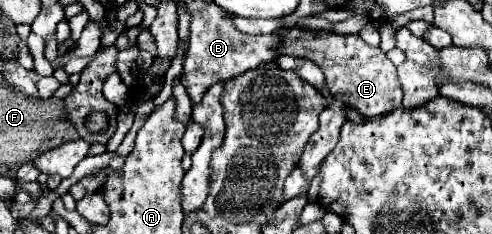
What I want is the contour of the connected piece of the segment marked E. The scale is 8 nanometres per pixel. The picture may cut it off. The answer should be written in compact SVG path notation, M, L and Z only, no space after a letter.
M300 27L284 29L280 35L280 47L276 47L276 57L282 53L298 55L318 63L326 75L326 85L336 99L344 105L356 109L366 117L378 117L386 111L400 107L402 89L396 75L396 67L386 59L380 47L366 45L360 35L336 35L328 31L304 31Z

